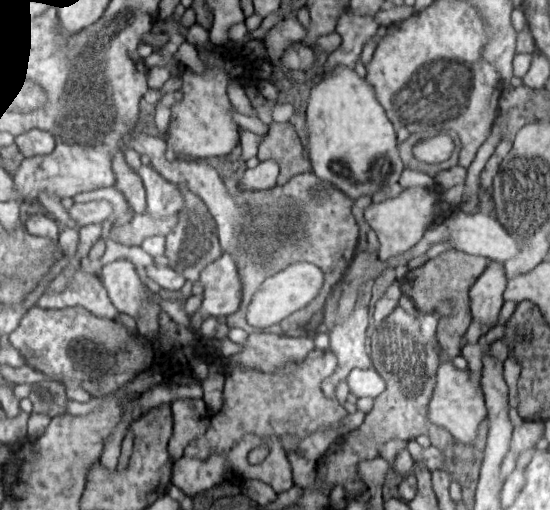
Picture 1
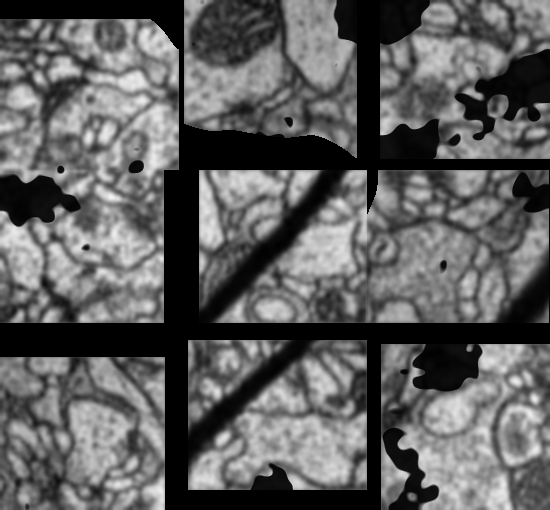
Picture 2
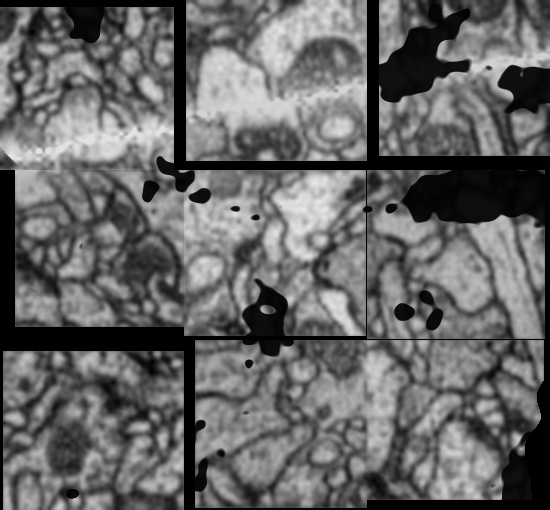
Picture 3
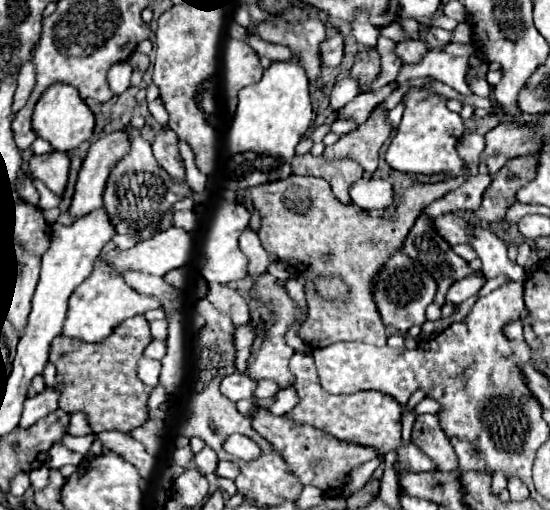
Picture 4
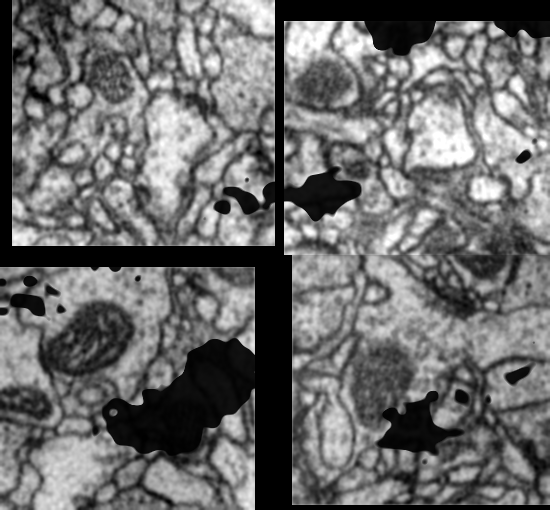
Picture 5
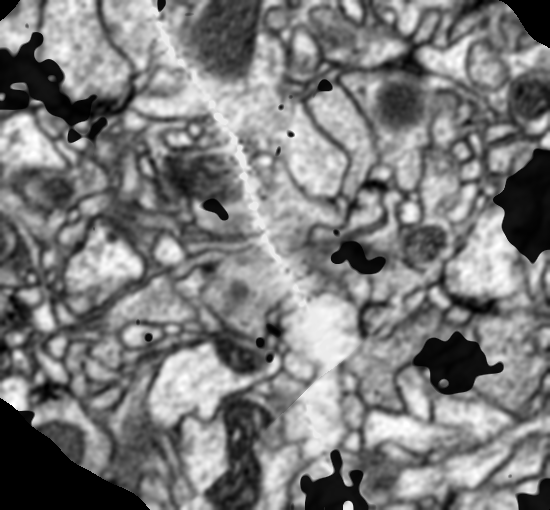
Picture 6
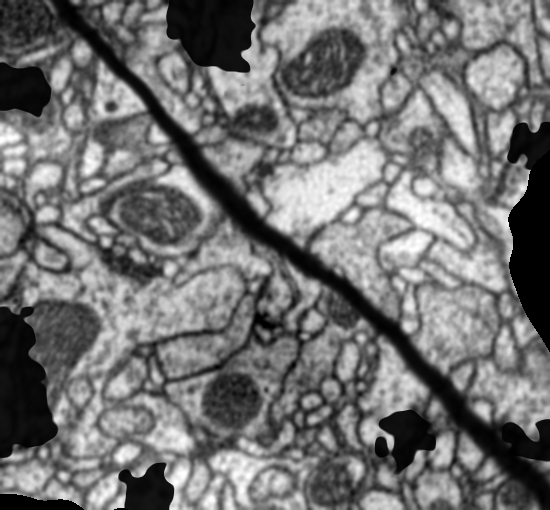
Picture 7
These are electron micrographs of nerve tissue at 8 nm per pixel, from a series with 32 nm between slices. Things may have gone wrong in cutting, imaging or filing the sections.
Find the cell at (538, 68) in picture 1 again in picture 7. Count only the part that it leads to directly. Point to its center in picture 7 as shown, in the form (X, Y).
(452, 27)

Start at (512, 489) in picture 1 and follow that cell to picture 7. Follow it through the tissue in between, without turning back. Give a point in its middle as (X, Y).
(441, 454)

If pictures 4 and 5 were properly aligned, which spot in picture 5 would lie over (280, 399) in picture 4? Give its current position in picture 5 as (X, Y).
(40, 107)

